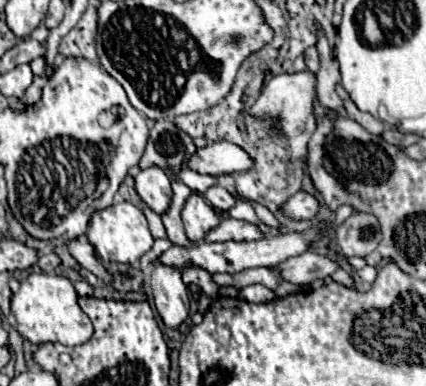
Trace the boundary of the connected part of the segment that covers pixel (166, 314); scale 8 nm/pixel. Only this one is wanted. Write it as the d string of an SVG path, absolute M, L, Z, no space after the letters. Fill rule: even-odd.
M154 264L152 270L152 292L154 304L162 322L170 330L178 330L188 316L188 286L182 282L176 268Z

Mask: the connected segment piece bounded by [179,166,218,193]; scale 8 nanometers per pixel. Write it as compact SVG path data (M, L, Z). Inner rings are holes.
M183 166L180 171L179 178L192 191L197 191L200 193L204 193L209 187L218 184L216 177L198 174L195 171L186 169L185 166Z

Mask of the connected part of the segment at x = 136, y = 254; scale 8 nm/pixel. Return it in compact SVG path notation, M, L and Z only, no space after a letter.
M118 202L110 208L98 210L92 220L90 220L90 228L88 228L88 240L94 244L96 254L104 260L104 262L120 262L120 264L138 264L140 258L152 248L154 238L150 234L146 216L142 214L142 210L138 210L134 204L130 202Z

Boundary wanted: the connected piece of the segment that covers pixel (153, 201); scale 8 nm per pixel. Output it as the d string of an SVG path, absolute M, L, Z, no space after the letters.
M146 168L140 170L136 176L136 192L140 198L148 204L150 210L154 210L158 216L168 212L172 204L172 186L170 178L160 168Z

